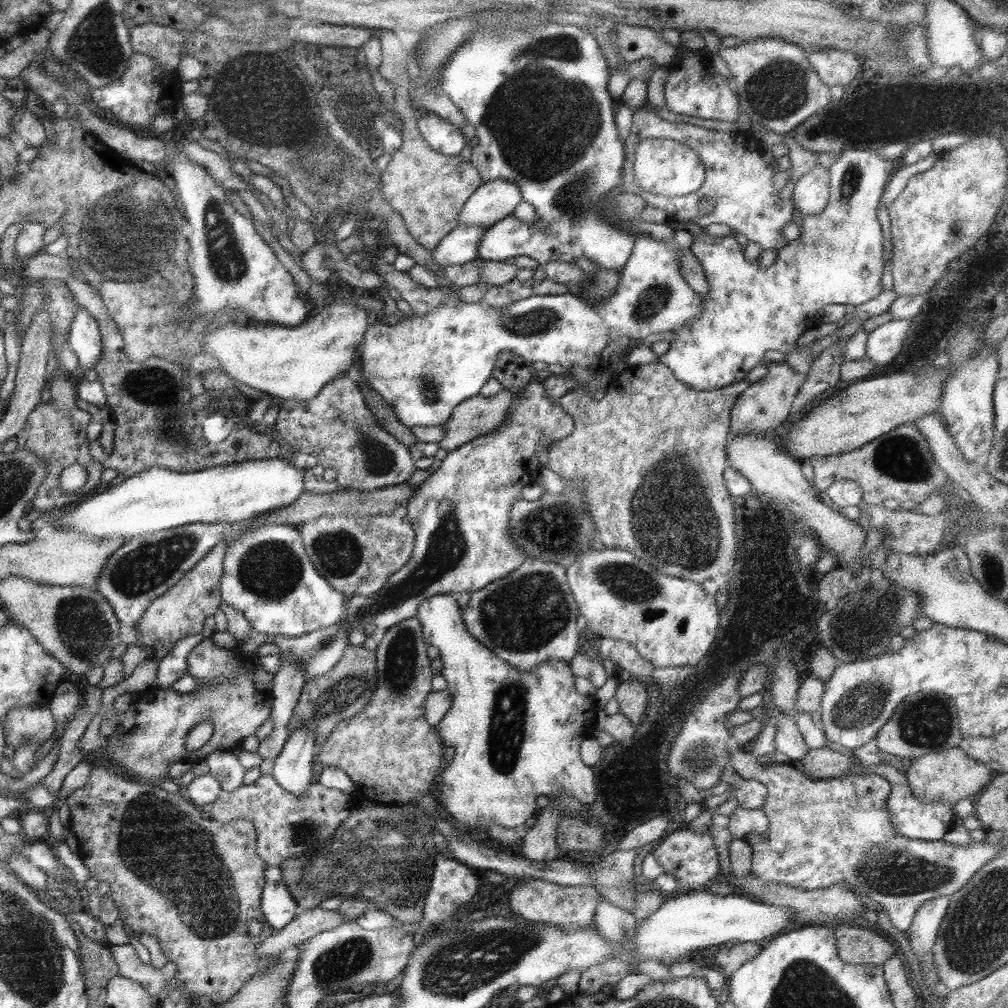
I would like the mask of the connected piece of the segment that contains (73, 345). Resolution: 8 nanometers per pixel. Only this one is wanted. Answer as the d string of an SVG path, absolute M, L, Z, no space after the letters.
M78 308L73 315L66 343L83 370L96 366L101 357L101 337L97 323L82 308Z

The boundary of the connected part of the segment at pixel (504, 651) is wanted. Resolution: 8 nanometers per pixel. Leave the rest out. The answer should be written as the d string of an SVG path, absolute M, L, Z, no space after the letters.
M525 560L507 576L469 593L469 600L461 611L467 633L521 672L529 672L551 659L568 664L579 644L577 616L575 602L565 582L565 570L553 562L535 560Z

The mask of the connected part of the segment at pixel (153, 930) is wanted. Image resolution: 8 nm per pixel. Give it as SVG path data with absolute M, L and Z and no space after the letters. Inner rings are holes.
M103 767L91 768L89 779L87 780L86 785L83 785L83 787L81 787L80 789L75 789L75 791L71 793L63 802L67 804L69 809L69 820L67 823L67 830L73 832L73 836L75 836L75 840L77 841L76 854L79 856L79 858L81 858L83 864L87 867L87 870L89 871L91 878L93 878L96 881L107 882L109 886L109 891L107 892L108 897L112 900L113 906L115 906L115 908L117 909L118 918L122 920L122 924L126 929L126 932L132 933L133 935L148 934L149 936L152 936L153 938L157 939L157 942L161 947L161 952L165 955L166 962L172 962L175 965L176 969L174 972L174 976L175 978L177 978L177 980L179 980L179 982L181 982L181 993L183 997L206 998L206 1000L212 1002L214 1006L221 1006L222 1004L225 1004L225 1001L229 1000L246 982L249 982L250 978L253 978L258 974L262 974L262 972L264 972L264 970L266 970L266 968L268 968L270 964L274 964L274 962L276 962L278 956L274 957L273 955L271 955L270 957L258 957L256 955L256 948L258 947L258 944L265 937L271 936L271 933L273 933L275 930L272 929L270 926L267 926L267 924L265 924L265 921L263 920L263 916L261 916L260 894L264 885L263 871L266 866L264 862L255 854L256 832L254 831L253 825L248 820L243 820L242 818L239 818L237 820L230 820L229 822L215 822L211 821L210 819L203 819L199 815L200 810L197 808L197 806L191 804L187 799L185 800L184 797L181 797L178 794L173 795L171 793L163 791L157 783L149 782L145 784L139 779L133 779L121 773L115 774L111 772L111 770L105 769ZM249 920L256 920L257 922L260 922L262 924L261 933L259 933L257 937L254 937L246 931L246 924L247 922L249 922Z

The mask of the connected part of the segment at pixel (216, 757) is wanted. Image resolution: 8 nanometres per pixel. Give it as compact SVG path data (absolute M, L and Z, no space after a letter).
M218 751L209 753L203 760L209 768L208 773L220 784L220 790L231 792L242 785L246 770L239 765L235 755Z

